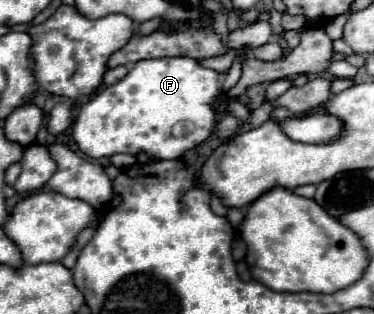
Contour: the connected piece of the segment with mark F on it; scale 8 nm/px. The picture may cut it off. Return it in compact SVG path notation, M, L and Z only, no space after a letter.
M156 58L136 62L130 72L112 86L94 94L72 124L72 136L78 150L90 158L110 158L114 154L148 154L156 160L176 160L186 150L202 144L216 130L216 100L222 94L220 74L204 68L192 58Z

